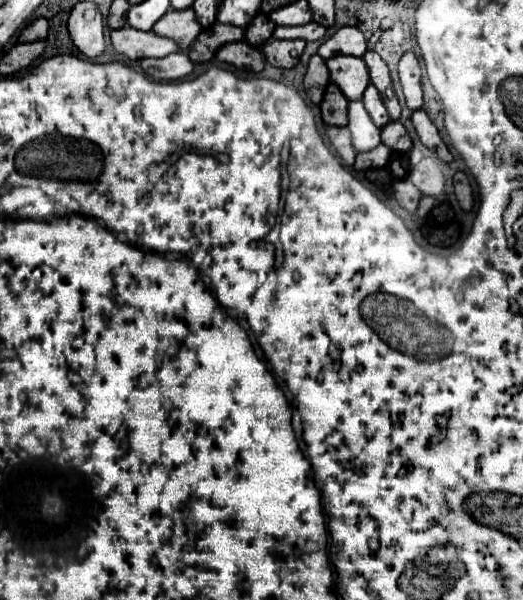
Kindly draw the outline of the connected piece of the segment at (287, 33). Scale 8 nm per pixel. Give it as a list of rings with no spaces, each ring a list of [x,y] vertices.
[[[311,21],[307,25],[297,25],[297,27],[277,27],[273,37],[275,39],[303,39],[303,41],[319,41],[325,35],[325,27]]]

